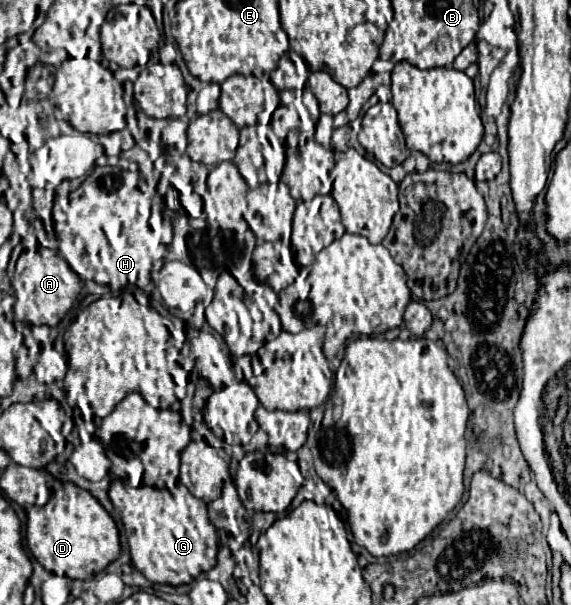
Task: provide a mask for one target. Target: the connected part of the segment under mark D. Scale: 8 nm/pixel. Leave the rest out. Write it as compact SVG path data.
M63 483L61 489L53 491L47 505L28 510L27 547L47 571L69 579L91 579L121 553L119 531L113 517L89 491L73 483Z

